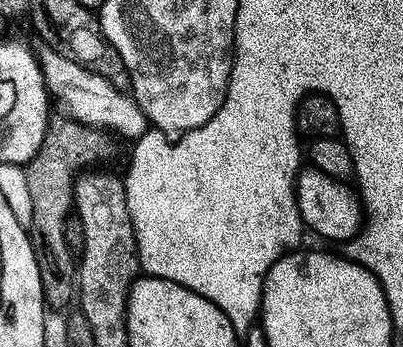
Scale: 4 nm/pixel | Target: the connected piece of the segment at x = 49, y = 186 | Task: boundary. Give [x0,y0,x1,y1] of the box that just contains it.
[25,117,104,310]

